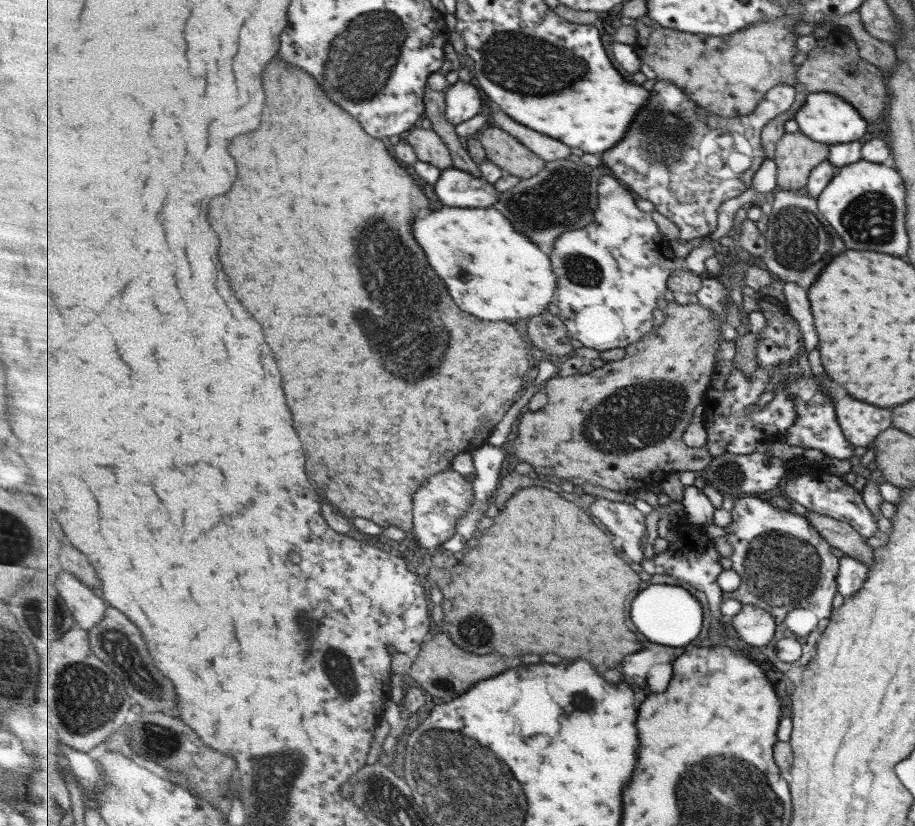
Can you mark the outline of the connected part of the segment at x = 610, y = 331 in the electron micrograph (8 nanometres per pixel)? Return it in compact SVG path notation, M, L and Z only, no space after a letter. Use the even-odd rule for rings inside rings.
M606 174L601 178L600 185L600 208L596 212L596 220L594 224L582 228L582 230L570 230L566 234L563 234L558 240L556 240L556 250L552 252L554 254L554 270L557 272L558 280L561 283L561 290L559 290L559 296L557 298L559 310L561 311L561 317L565 323L569 326L572 336L582 342L584 346L594 348L599 351L612 350L612 348L629 347L634 343L640 342L648 333L652 333L654 328L658 326L660 321L660 314L658 312L658 298L664 297L664 292L668 288L668 280L673 276L674 272L678 272L678 269L690 269L694 273L698 273L703 276L709 275L707 268L707 260L712 258L716 254L716 246L712 243L708 245L702 244L694 249L691 248L690 255L686 258L680 258L678 262L678 256L672 252L670 248L670 241L660 232L654 216L651 212L644 212L640 210L638 202L636 202L638 196L636 193L627 187L620 179L616 178L613 174Z

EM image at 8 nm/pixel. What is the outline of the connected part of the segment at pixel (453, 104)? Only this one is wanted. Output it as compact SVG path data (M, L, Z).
M458 81L449 87L446 91L448 120L459 125L484 112L483 92L475 82Z

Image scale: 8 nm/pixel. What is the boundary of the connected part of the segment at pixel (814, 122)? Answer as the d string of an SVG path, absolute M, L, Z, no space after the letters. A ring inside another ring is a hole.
M829 92L810 93L809 98L806 98L806 105L797 113L800 130L814 139L814 142L837 145L858 140L866 132L866 119L852 104L839 97Z

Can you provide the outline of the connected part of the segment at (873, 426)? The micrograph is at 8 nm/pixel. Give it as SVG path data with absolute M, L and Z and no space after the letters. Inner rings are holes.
M842 398L836 404L837 418L845 437L853 445L868 447L878 434L892 426L892 412L884 408L858 402L854 398Z

